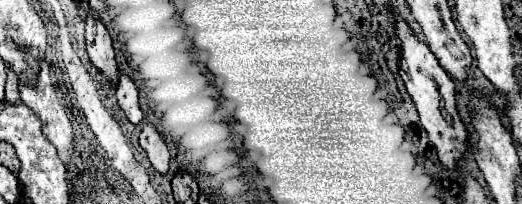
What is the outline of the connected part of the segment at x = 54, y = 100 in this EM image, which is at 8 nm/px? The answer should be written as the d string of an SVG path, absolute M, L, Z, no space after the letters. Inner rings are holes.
M33 52L33 56L41 62L39 80L35 84L21 82L19 86L21 100L43 122L43 134L57 148L59 158L65 164L71 164L71 158L75 154L75 136L73 136L71 120L55 94L55 88L49 76L49 64L43 62L37 52Z

